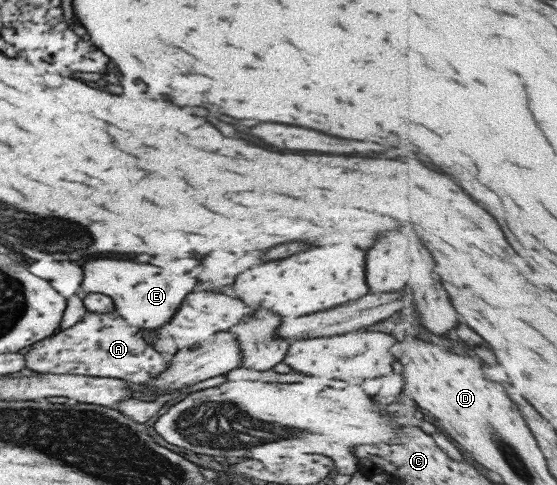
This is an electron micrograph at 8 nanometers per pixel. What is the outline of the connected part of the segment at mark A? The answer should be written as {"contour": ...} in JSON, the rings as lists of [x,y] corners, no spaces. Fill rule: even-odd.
{"contour":[[[114,312],[89,313],[77,321],[72,327],[56,331],[54,334],[32,343],[30,350],[25,355],[25,369],[30,369],[36,374],[54,373],[68,375],[83,375],[90,377],[111,377],[130,383],[148,383],[155,375],[162,373],[169,361],[164,361],[160,353],[151,345],[145,343],[140,332],[134,331]]]}

